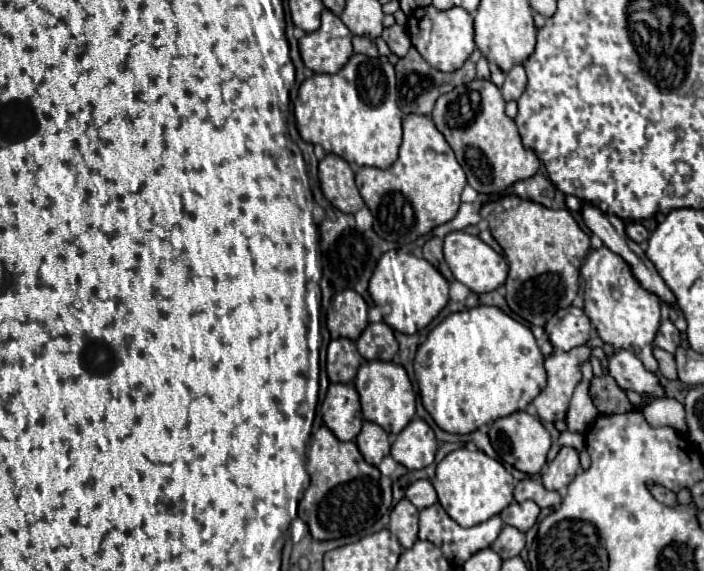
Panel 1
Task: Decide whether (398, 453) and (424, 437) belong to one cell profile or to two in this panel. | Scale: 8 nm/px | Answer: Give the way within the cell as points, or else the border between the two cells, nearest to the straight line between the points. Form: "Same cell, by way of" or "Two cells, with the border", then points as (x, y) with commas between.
Same cell, by way of (404, 455), (421, 447)

